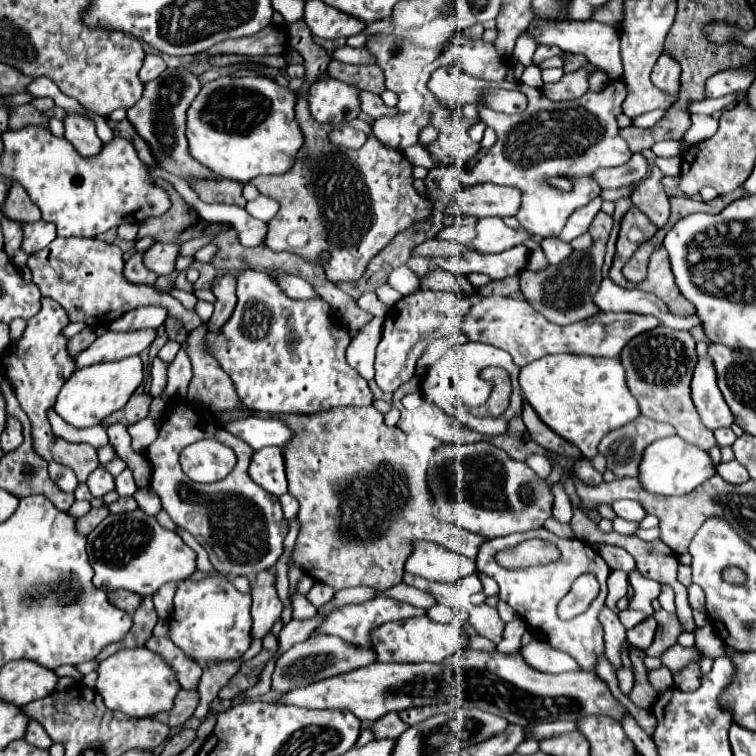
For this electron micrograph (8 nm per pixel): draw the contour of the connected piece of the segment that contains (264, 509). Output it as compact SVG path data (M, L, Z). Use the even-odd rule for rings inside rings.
M169 403L165 415L159 419L159 435L147 447L145 457L153 467L151 473L151 489L159 495L163 509L169 517L187 529L209 553L209 561L219 573L227 577L245 575L253 577L277 563L283 553L283 539L287 533L285 517L279 505L279 499L267 493L263 487L253 483L247 475L247 467L253 455L253 449L233 433L217 427L213 415L209 411L201 413L193 403ZM199 439L217 439L231 447L237 455L237 465L233 471L215 483L193 483L179 467L179 453L187 445Z

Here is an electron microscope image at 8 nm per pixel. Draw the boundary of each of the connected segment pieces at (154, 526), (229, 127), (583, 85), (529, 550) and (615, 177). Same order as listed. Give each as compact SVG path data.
M141 509L103 519L87 535L87 553L95 571L93 583L103 591L129 589L145 597L153 595L161 585L179 583L197 571L197 553L175 531L161 527L155 517L149 517Z
M219 77L205 83L189 107L187 139L193 157L225 179L247 183L257 175L281 175L291 169L303 147L303 133L295 119L295 93L267 77Z
M587 65L585 69L579 69L579 71L573 71L573 73L565 73L561 77L561 81L553 83L553 85L543 85L543 93L551 99L551 101L567 101L567 99L577 99L581 97L583 93L587 93L589 89L589 73L591 71L599 71L599 67L595 65Z
M531 539L531 541L517 545L517 549L505 549L505 551L495 553L495 559L499 561L501 567L539 565L539 563L555 561L557 557L559 557L557 547L541 539Z
M633 153L633 157L619 165L619 167L611 167L611 169L597 169L591 179L597 181L599 187L607 187L607 189L623 189L629 185L635 185L639 181L643 181L647 177L649 165L647 159L641 153Z

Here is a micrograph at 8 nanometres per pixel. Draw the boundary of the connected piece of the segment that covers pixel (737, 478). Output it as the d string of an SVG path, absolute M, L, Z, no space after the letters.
M737 461L721 463L721 465L717 466L717 473L721 475L725 481L729 481L729 483L745 483L745 481L749 479L747 469L745 469L741 463L737 463Z

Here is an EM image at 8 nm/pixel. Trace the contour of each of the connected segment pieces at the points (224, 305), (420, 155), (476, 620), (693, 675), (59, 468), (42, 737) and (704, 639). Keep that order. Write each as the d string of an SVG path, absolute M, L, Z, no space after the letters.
M221 275L211 283L211 291L215 295L215 311L207 323L209 329L221 329L225 325L229 313L233 311L233 305L237 303L235 297L235 277L233 275Z
M413 145L413 149L405 149L405 157L415 167L425 167L425 169L437 167L437 161L429 155L429 151L425 147L419 147L419 145Z
M489 605L473 607L473 609L469 611L469 623L471 623L473 629L477 631L477 635L487 637L487 639L493 641L495 645L497 645L497 643L501 641L501 637L503 637L505 623L499 619L497 609L493 609L493 607L489 607Z
M693 661L691 665L687 663L685 669L681 669L681 673L675 673L673 679L675 679L675 687L677 689L681 689L681 691L695 691L701 685L703 673L701 673L699 665Z
M51 463L49 465L49 475L53 477L53 481L61 487L61 489L65 489L65 491L69 491L69 493L73 493L75 491L75 487L77 487L77 477L75 477L75 473L73 473L73 469L69 469L69 467L65 467L65 465L61 465L61 463Z
M31 721L29 723L29 729L27 729L27 735L25 735L25 741L39 747L39 749L49 749L51 747L51 739L49 735L45 733L45 729L41 729L41 725L37 721Z
M709 623L703 625L703 627L699 627L695 631L695 645L697 645L697 651L703 653L709 659L717 659L717 657L727 655L725 643L721 641L721 637L717 635L717 631Z

